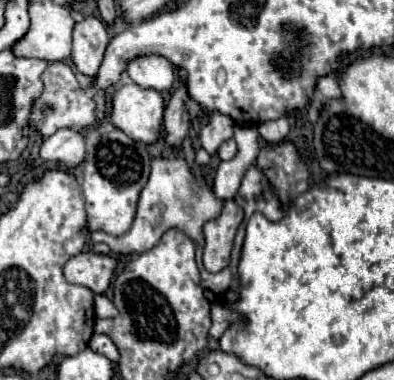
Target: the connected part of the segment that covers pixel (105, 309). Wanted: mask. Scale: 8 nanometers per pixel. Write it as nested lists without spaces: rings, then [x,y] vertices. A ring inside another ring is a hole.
[[[97,294],[95,296],[95,314],[97,314],[97,318],[113,318],[113,316],[117,316],[117,308],[107,296]]]

